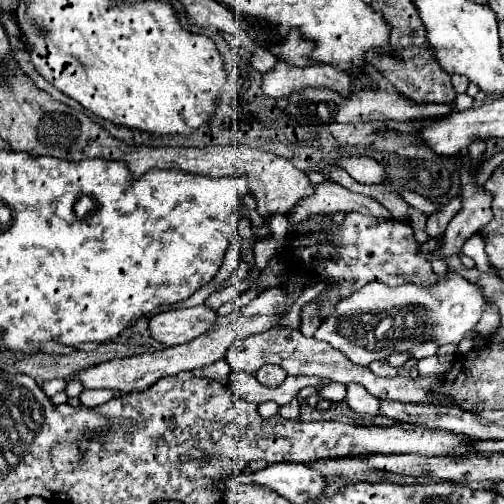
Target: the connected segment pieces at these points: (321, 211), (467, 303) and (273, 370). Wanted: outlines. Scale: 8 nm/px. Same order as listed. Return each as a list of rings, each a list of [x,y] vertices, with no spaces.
[[[324,177],[322,183],[314,185],[314,195],[300,199],[300,203],[296,203],[296,209],[288,211],[286,217],[292,223],[300,223],[310,215],[336,215],[336,213],[348,215],[352,211],[372,217],[386,217],[386,219],[392,217],[390,211],[382,207],[376,199],[352,193],[328,177]]]
[[[448,271],[446,279],[438,279],[438,285],[434,287],[418,287],[410,283],[388,287],[374,281],[340,301],[336,311],[318,327],[316,339],[330,343],[356,365],[370,365],[376,357],[374,351],[388,351],[388,355],[398,351],[406,353],[426,339],[438,341],[440,345],[460,343],[480,321],[480,315],[488,305],[490,303],[484,301],[480,287],[452,271]]]
[[[264,365],[258,373],[256,373],[256,379],[266,385],[266,387],[278,387],[284,379],[286,379],[286,371],[276,367],[276,365]]]

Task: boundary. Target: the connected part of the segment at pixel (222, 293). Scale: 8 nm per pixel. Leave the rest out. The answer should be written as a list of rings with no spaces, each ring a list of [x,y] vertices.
[[[229,286],[210,295],[210,297],[205,301],[204,304],[213,310],[216,310],[218,309],[218,307],[220,307],[220,305],[231,301],[235,296],[236,291],[234,287]]]

